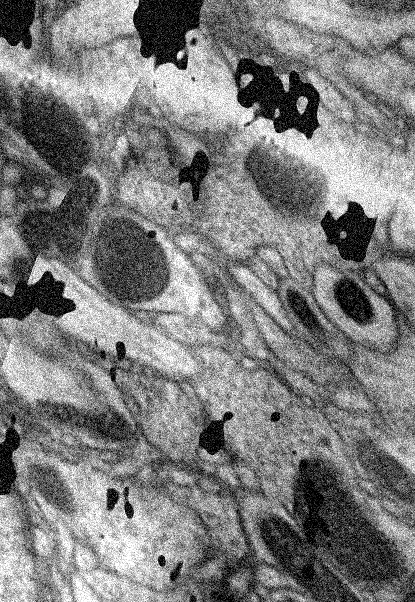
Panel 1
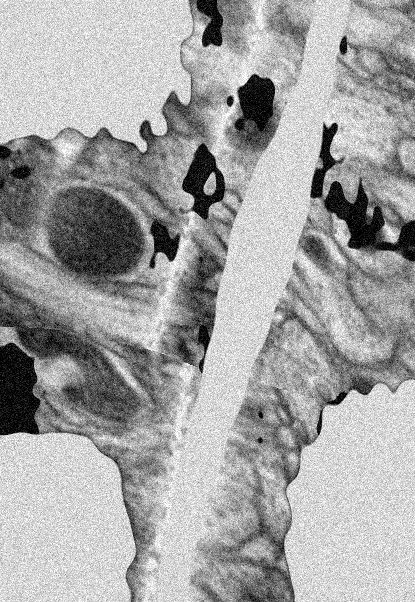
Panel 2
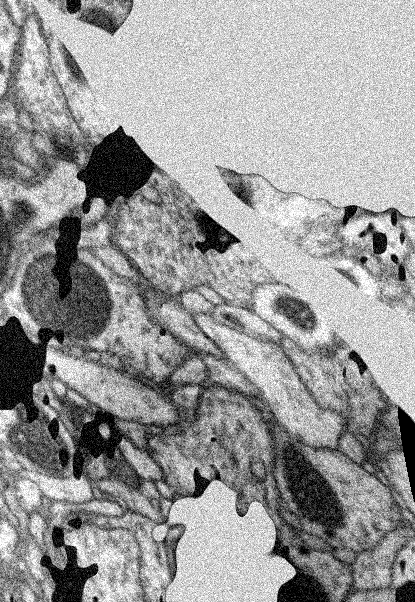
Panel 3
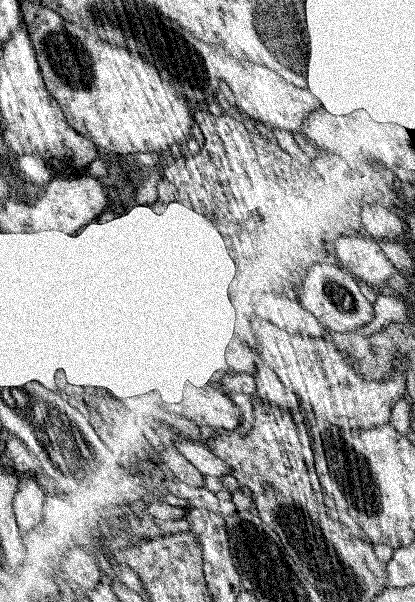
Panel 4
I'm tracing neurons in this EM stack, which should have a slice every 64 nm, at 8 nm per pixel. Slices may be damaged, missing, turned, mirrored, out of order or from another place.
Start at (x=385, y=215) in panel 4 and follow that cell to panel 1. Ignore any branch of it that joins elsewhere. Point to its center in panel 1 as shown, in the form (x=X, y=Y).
(x=409, y=235)

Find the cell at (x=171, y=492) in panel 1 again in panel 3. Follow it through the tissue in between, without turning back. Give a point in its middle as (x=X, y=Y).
(x=156, y=580)

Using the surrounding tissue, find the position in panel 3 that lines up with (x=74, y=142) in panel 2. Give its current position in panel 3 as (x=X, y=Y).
(x=57, y=209)

